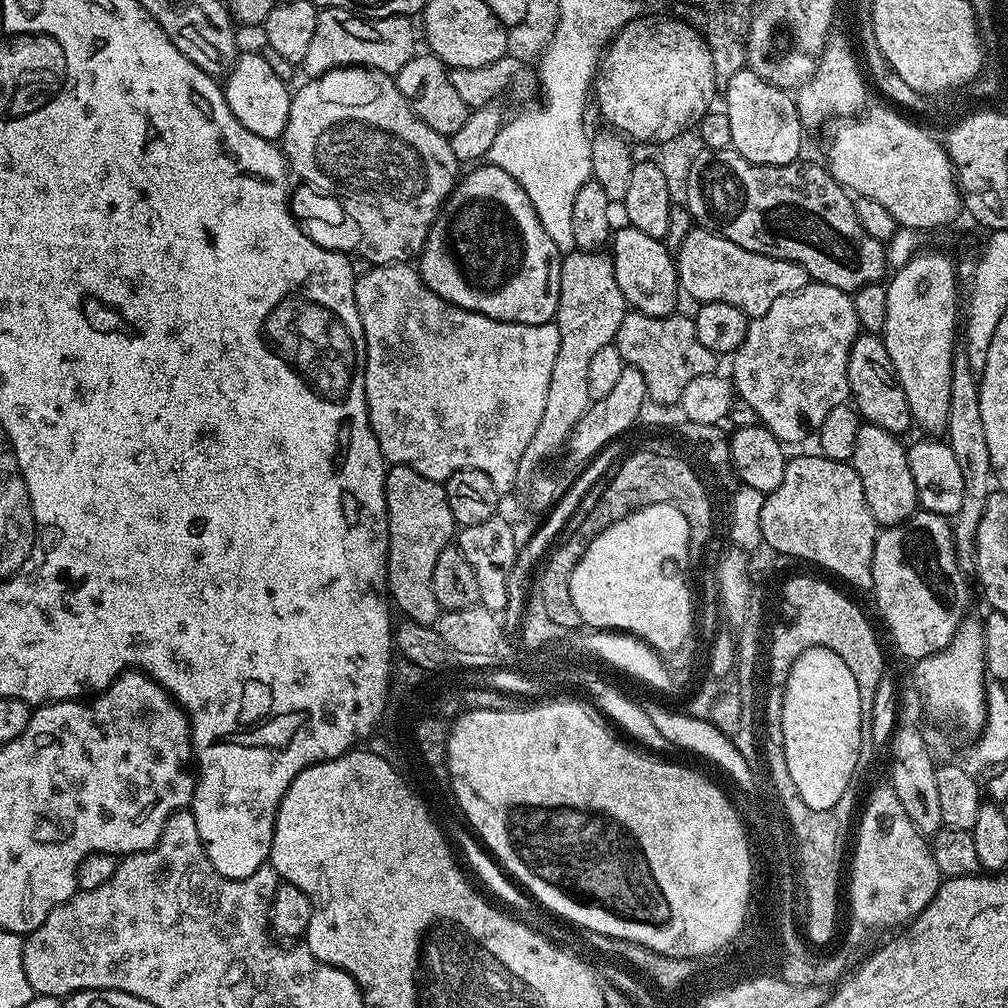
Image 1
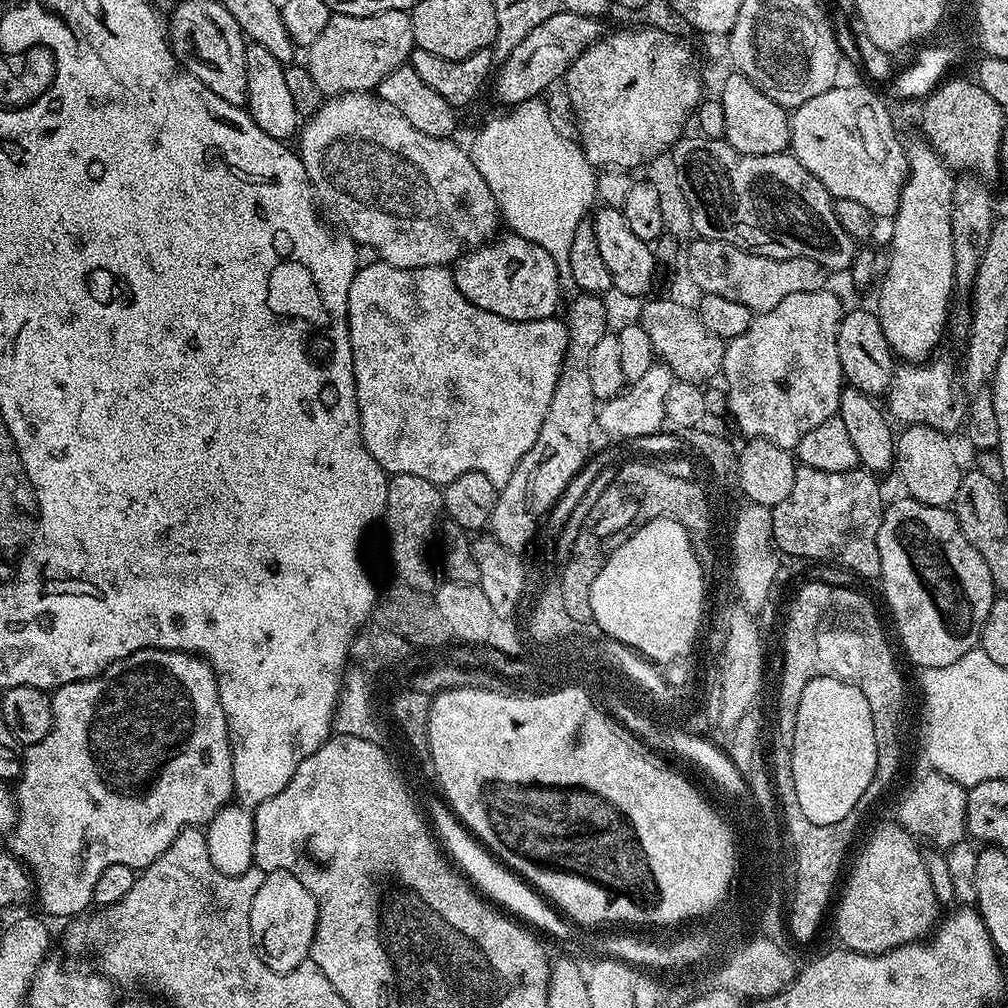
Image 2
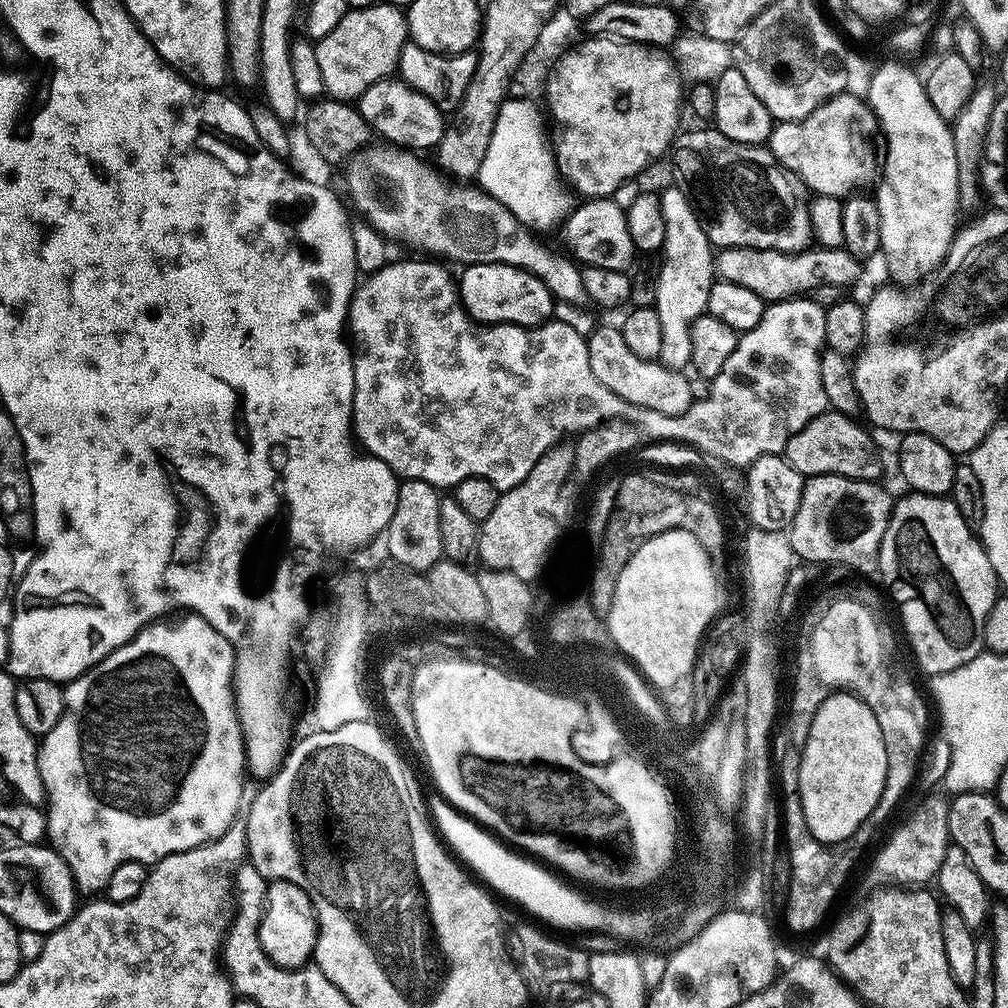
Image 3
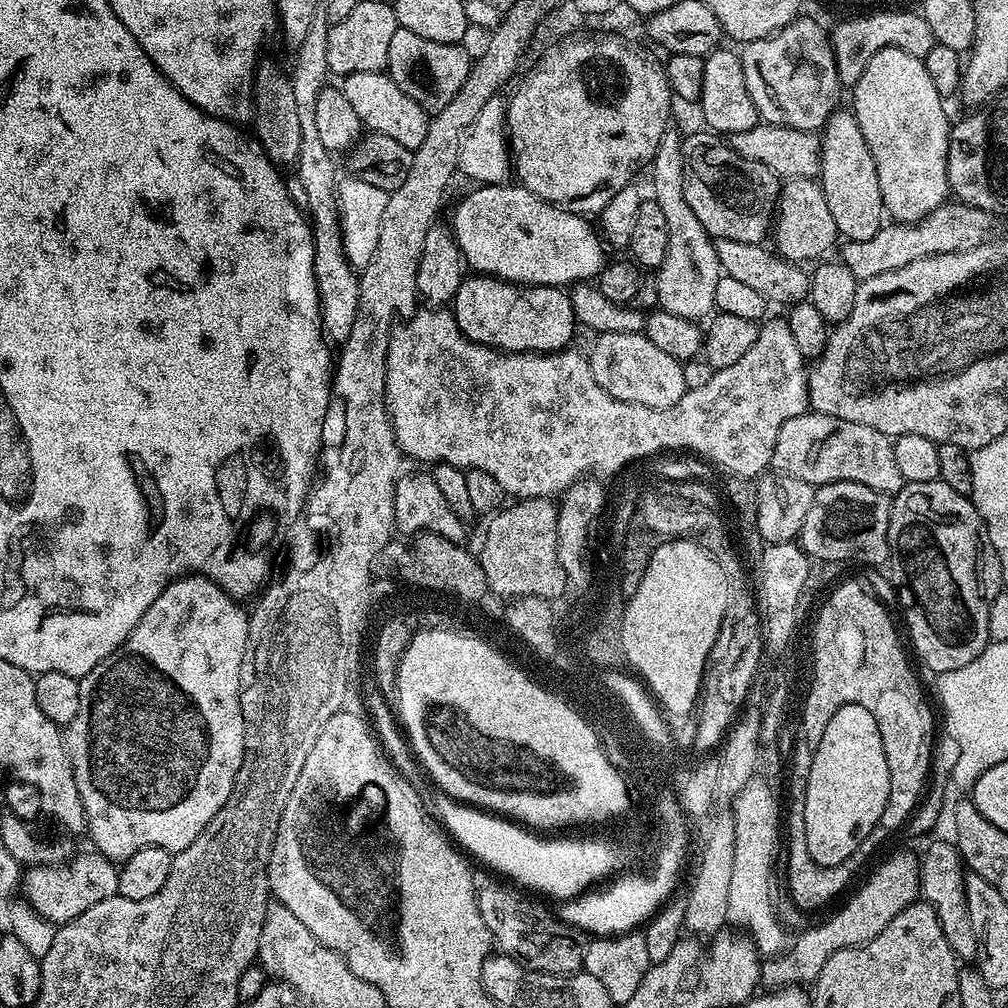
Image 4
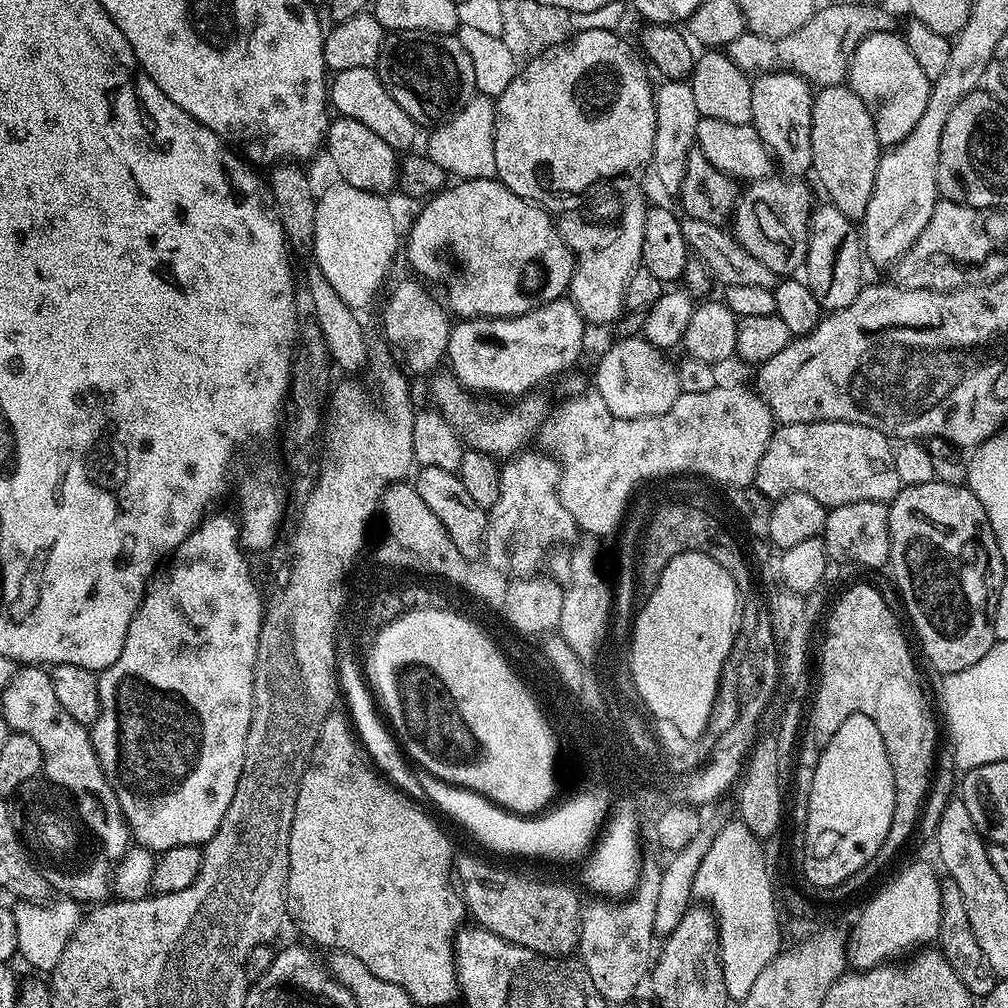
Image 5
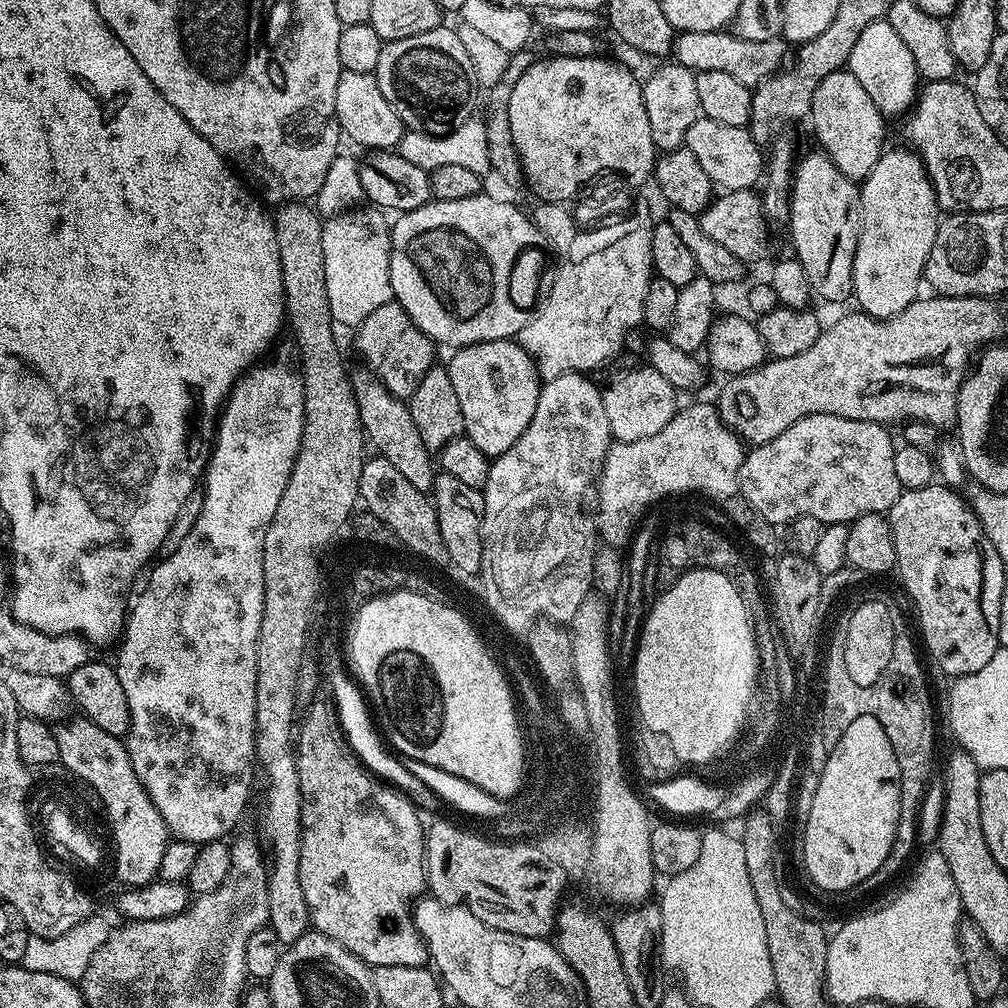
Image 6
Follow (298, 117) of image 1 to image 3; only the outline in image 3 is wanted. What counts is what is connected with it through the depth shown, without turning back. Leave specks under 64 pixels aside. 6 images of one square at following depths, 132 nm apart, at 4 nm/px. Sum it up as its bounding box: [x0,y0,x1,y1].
[344,146,589,306]

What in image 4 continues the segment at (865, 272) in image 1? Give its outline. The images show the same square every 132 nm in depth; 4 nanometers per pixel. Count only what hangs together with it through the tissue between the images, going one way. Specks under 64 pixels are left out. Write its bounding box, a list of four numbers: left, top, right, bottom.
[683,131,781,244]

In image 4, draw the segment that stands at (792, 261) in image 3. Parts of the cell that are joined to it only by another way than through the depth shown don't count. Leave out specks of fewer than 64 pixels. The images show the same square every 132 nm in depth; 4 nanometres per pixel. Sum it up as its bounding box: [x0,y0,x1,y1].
[842,202,994,281]

